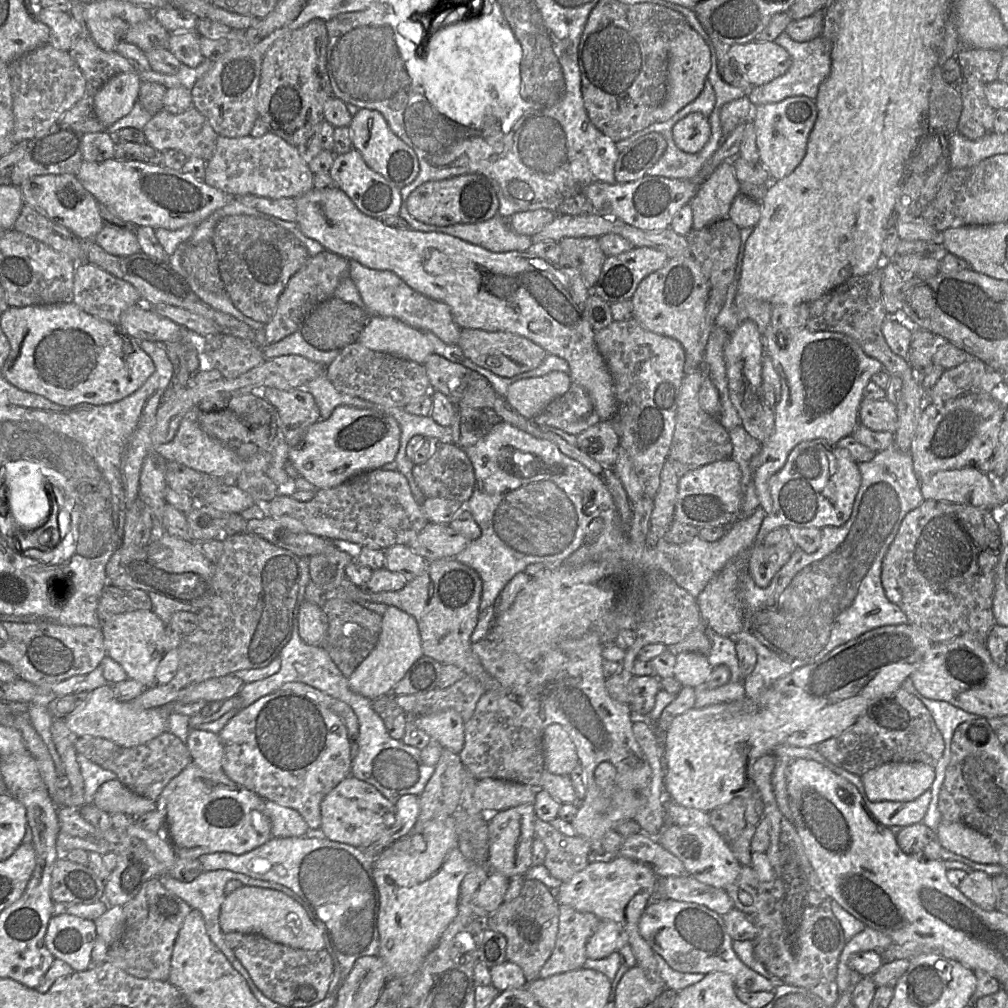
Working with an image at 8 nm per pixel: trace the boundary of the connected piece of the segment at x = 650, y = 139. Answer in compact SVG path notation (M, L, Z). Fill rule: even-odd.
M649 133L619 153L614 166L616 183L629 183L646 176L646 172L662 156L666 140L659 133Z

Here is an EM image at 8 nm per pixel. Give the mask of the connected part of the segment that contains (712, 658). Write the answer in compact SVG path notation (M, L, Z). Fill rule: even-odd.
M706 628L706 634L711 641L711 649L707 655L712 667L726 665L731 672L730 683L741 682L740 669L735 650L735 641L724 637L710 628Z

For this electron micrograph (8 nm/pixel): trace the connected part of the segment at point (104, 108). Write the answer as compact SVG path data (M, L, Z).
M131 71L111 77L100 87L94 98L94 110L104 126L109 127L132 110L140 84L139 73Z

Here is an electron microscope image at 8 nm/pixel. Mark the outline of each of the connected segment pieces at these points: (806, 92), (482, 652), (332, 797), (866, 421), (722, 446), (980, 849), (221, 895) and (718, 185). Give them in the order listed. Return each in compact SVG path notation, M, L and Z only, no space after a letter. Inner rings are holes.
M785 32L778 35L774 42L786 49L791 58L791 65L783 75L768 84L753 87L748 94L750 102L754 106L759 106L778 103L786 98L799 96L815 100L819 86L828 77L831 70L830 43L821 36L810 41L797 42L792 40Z
M455 558L427 562L425 572L407 582L401 590L368 594L346 577L329 597L356 603L384 603L410 614L418 624L423 655L441 664L460 668L466 675L479 681L486 692L523 696L535 686L555 677L562 669L562 665L568 661L568 657L555 648L535 663L525 662L502 640L493 640L491 630L484 639L472 643L471 635L478 623L481 604L483 588L481 577L474 569Z
M353 775L343 779L322 800L321 831L332 841L346 843L357 848L367 848L393 826L396 807L373 785Z
M886 398L883 400L862 399L858 423L873 431L888 431L894 434L897 421L897 407Z
M705 371L687 373L682 379L679 392L675 429L668 453L675 472L679 477L700 466L726 460L731 457L732 444L728 430L718 421L706 413L699 404L699 389Z
M942 820L936 835L942 848L980 864L998 864L999 854L992 841L966 825Z
M214 870L214 871L202 872L198 877L196 877L191 882L180 882L169 875L163 875L158 878L161 884L164 886L164 888L166 888L174 895L178 896L180 899L186 902L192 909L196 909L201 913L204 919L207 934L211 942L223 953L223 955L227 958L227 960L230 962L232 967L245 979L248 987L249 985L255 985L255 984L252 981L251 977L249 976L247 970L242 966L242 964L235 957L232 950L226 944L223 938L223 932L221 931L219 925L220 909L226 897L225 895L226 883L231 880L238 880L245 886L260 887L260 888L281 891L284 894L293 898L295 901L297 901L303 908L308 909L306 903L303 902L303 899L298 894L296 894L292 889L282 884L251 878L247 875L241 873L235 873L229 870Z
M723 162L700 186L691 200L692 229L703 229L728 217L734 198L740 193L732 162Z

